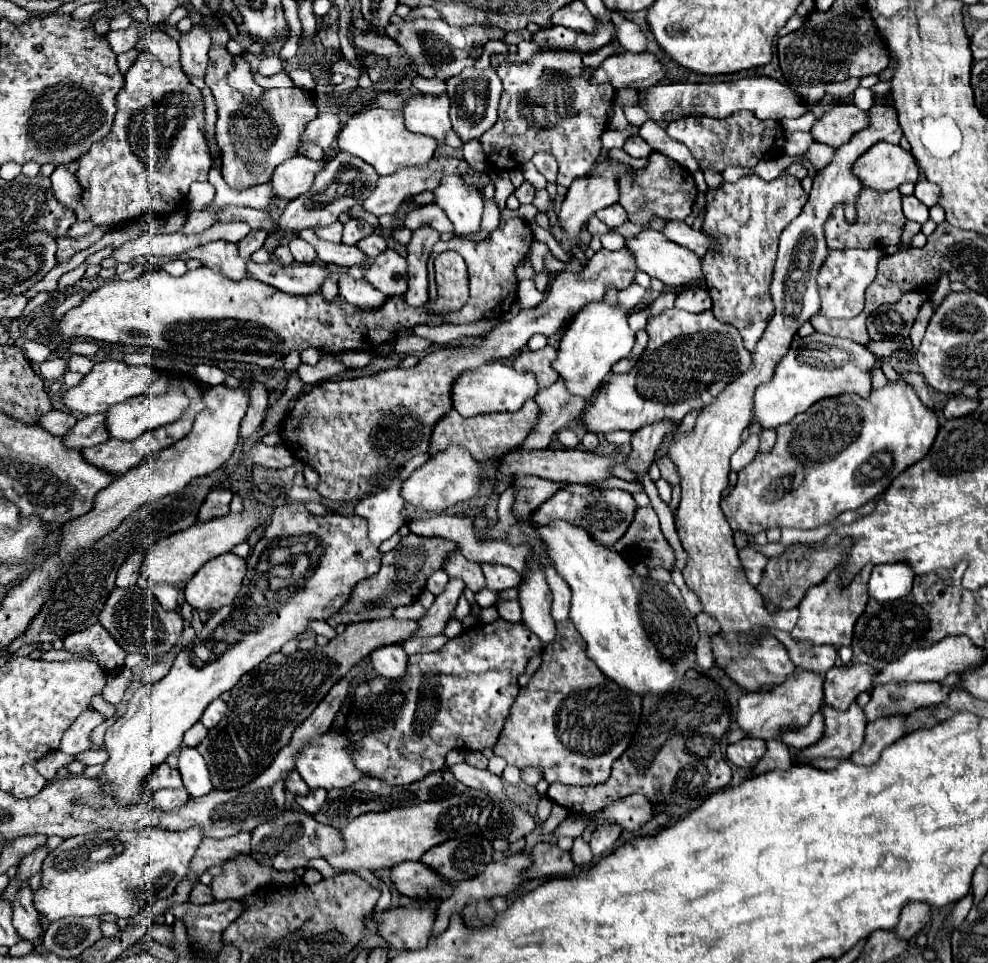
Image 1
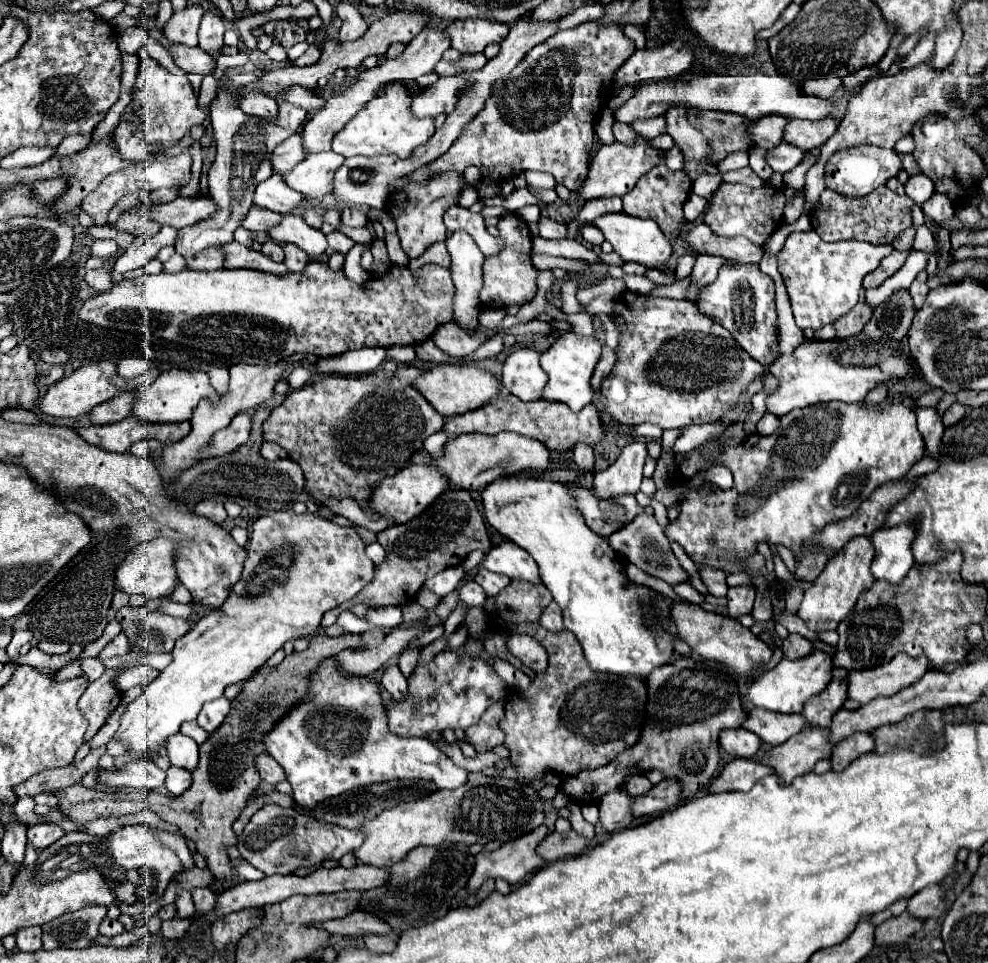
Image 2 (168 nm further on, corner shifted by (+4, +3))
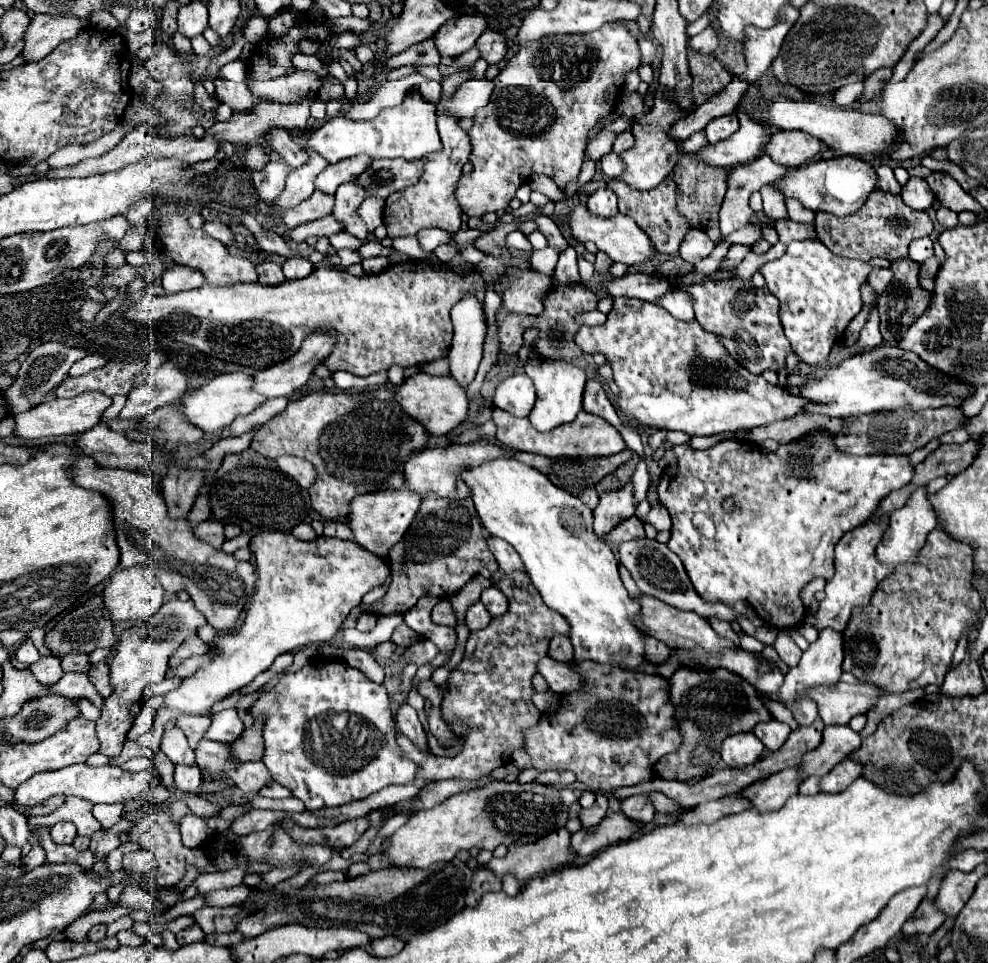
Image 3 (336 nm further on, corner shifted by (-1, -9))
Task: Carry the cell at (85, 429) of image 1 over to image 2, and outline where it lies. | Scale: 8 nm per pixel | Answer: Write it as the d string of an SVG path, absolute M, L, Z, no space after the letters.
M136 388L128 390L128 392L120 392L116 398L108 400L104 404L98 404L90 412L92 424L112 424L112 422L124 420L132 412L134 400L136 400Z

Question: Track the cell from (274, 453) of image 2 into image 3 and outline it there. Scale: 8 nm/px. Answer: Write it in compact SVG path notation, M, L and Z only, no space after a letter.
M281 456L275 462L281 468L281 472L285 472L287 476L291 476L301 488L309 488L315 482L315 478L317 478L317 472L315 472L313 464L307 462L307 460L303 460L303 458Z

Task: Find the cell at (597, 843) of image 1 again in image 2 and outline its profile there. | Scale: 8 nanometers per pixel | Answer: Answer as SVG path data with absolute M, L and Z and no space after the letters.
M614 790L608 792L606 796L600 798L598 808L600 808L600 824L608 830L608 832L616 832L616 830L624 830L630 826L630 822L634 820L632 816L632 796L626 790Z

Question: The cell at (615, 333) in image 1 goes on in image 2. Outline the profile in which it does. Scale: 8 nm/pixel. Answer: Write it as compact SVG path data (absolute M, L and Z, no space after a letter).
M564 332L562 336L558 336L554 344L540 354L540 366L548 374L548 382L542 390L542 400L562 402L570 406L572 412L580 412L580 408L590 404L594 398L590 388L590 378L600 354L602 354L602 344L596 342L594 338L578 336L574 332Z

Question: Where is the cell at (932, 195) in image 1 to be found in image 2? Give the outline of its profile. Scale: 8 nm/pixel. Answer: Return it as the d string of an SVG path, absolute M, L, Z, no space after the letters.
M914 174L908 178L908 182L904 184L906 196L916 200L918 204L924 204L932 194L934 194L934 182L928 176L922 174Z

